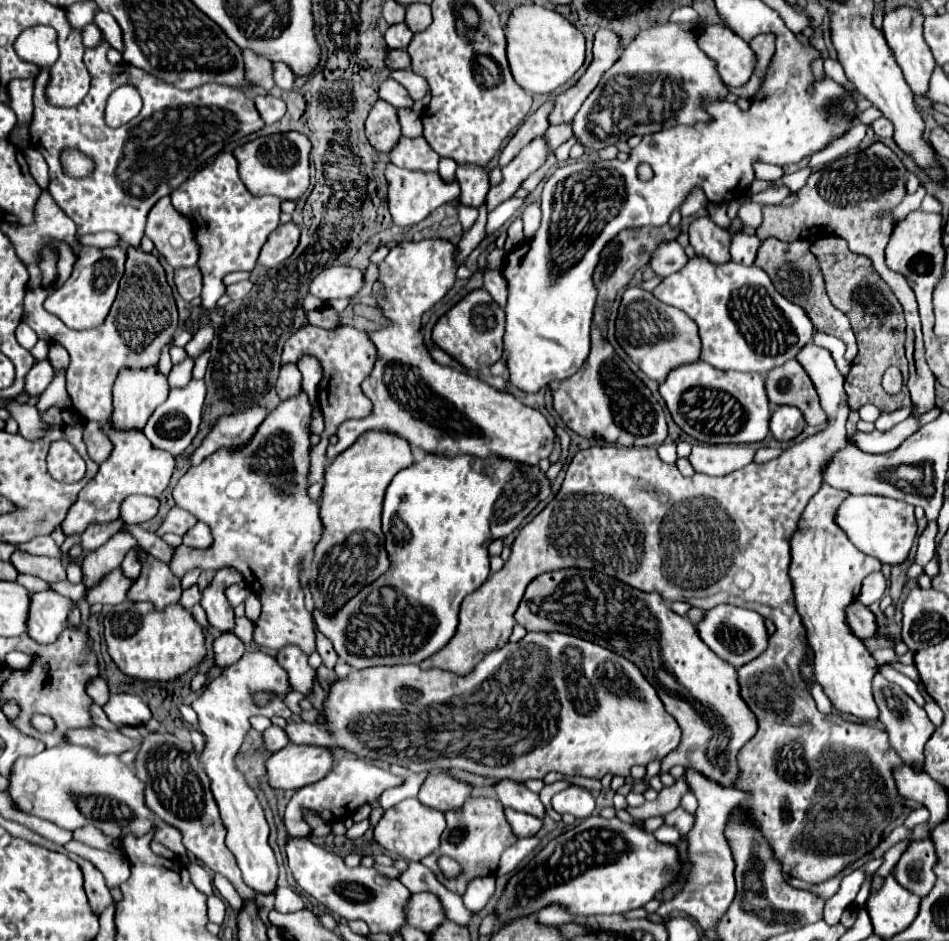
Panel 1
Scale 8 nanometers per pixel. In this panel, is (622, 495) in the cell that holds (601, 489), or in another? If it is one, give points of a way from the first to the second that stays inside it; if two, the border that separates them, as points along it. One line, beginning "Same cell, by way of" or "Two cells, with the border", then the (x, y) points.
Same cell, by way of (615, 484)

